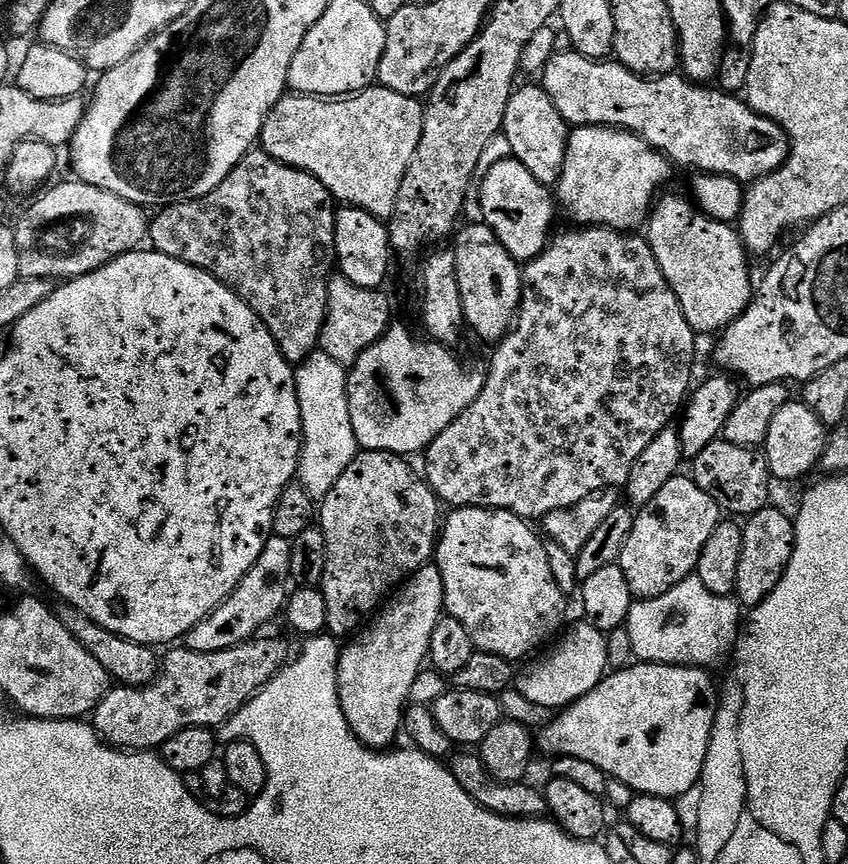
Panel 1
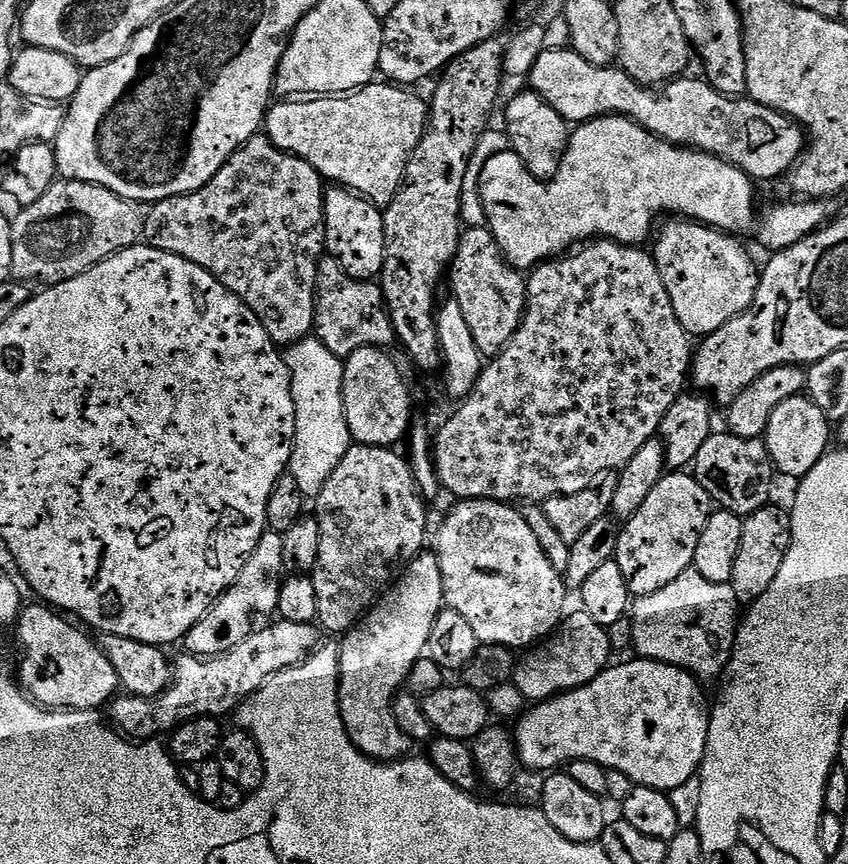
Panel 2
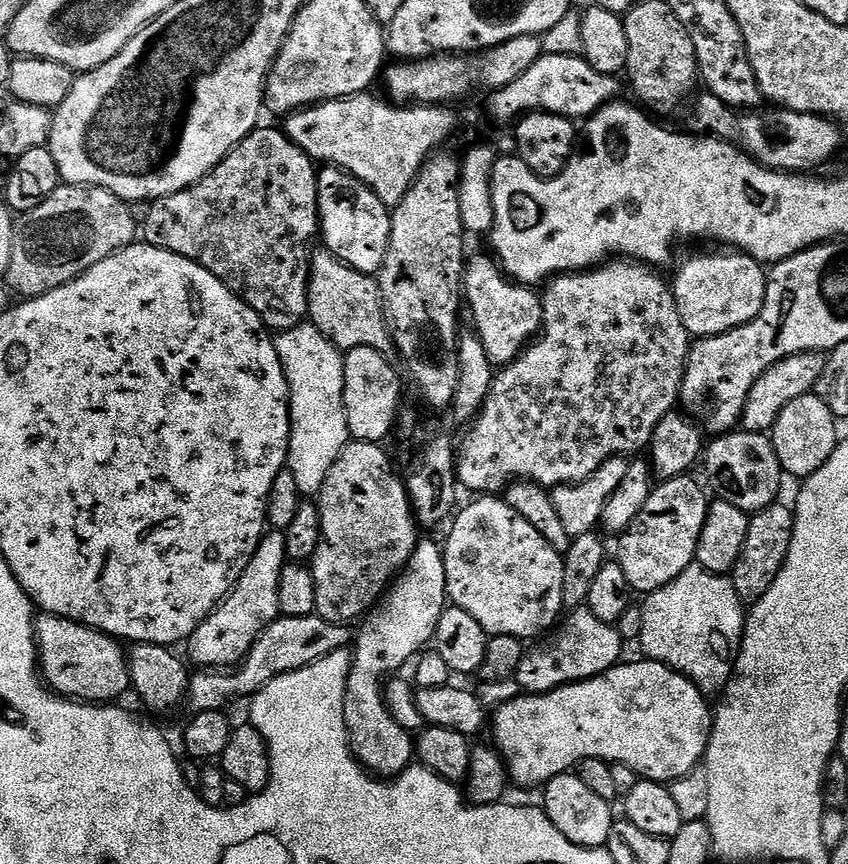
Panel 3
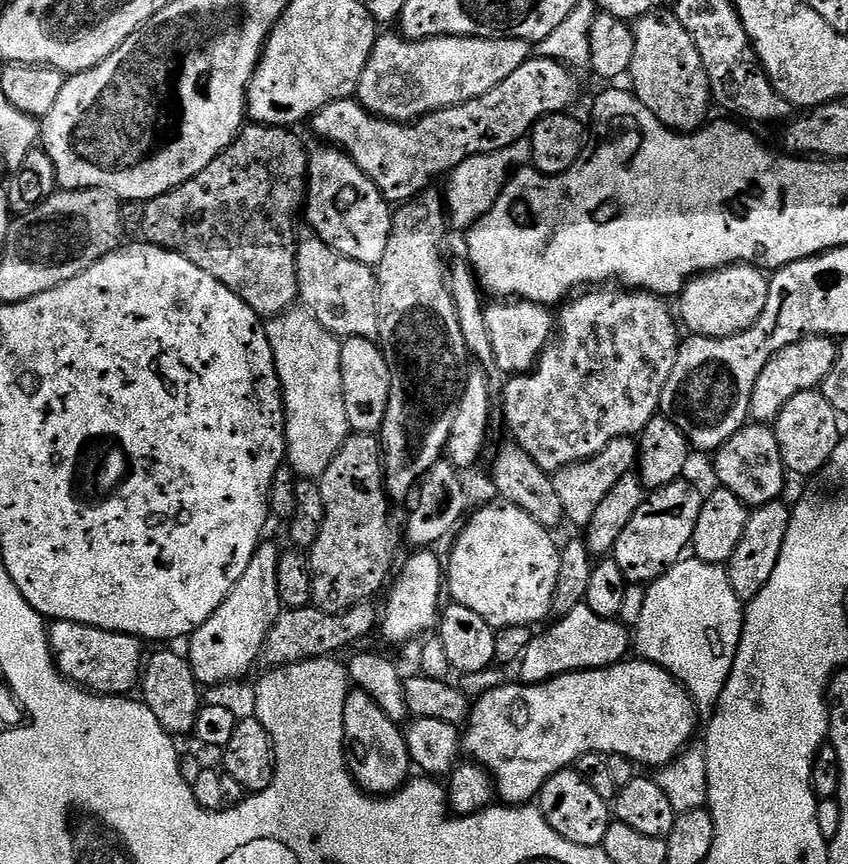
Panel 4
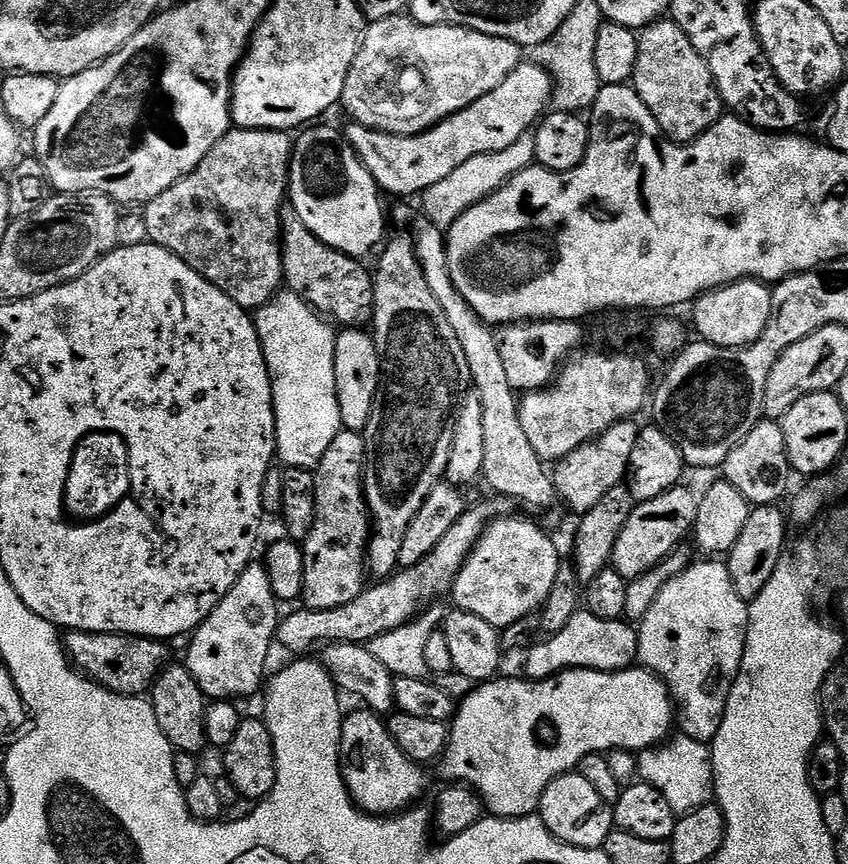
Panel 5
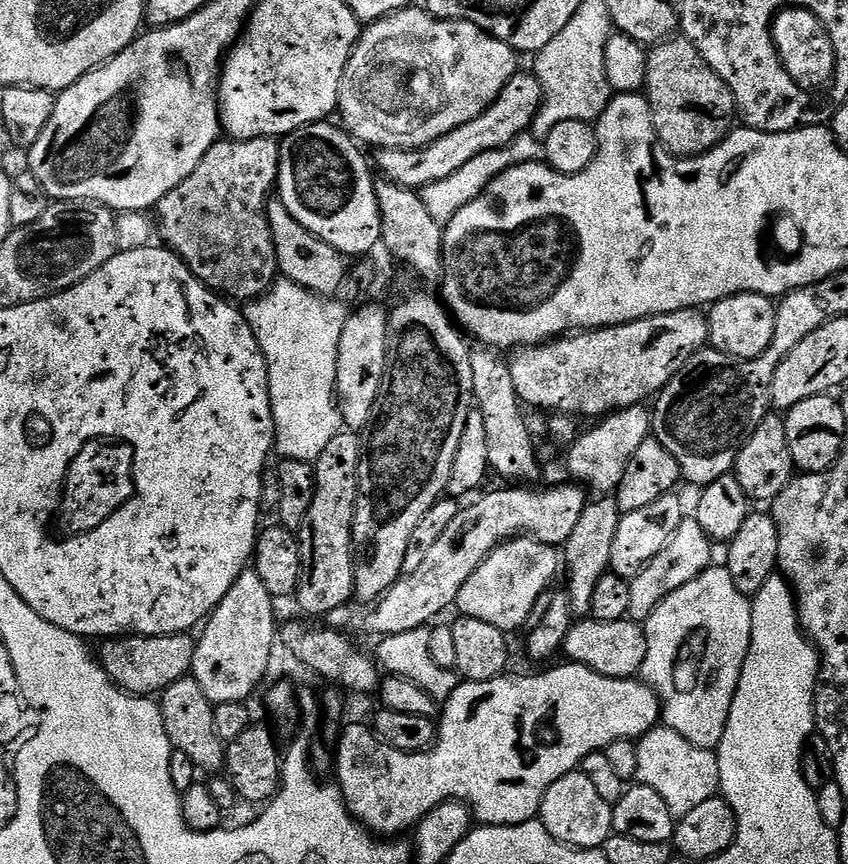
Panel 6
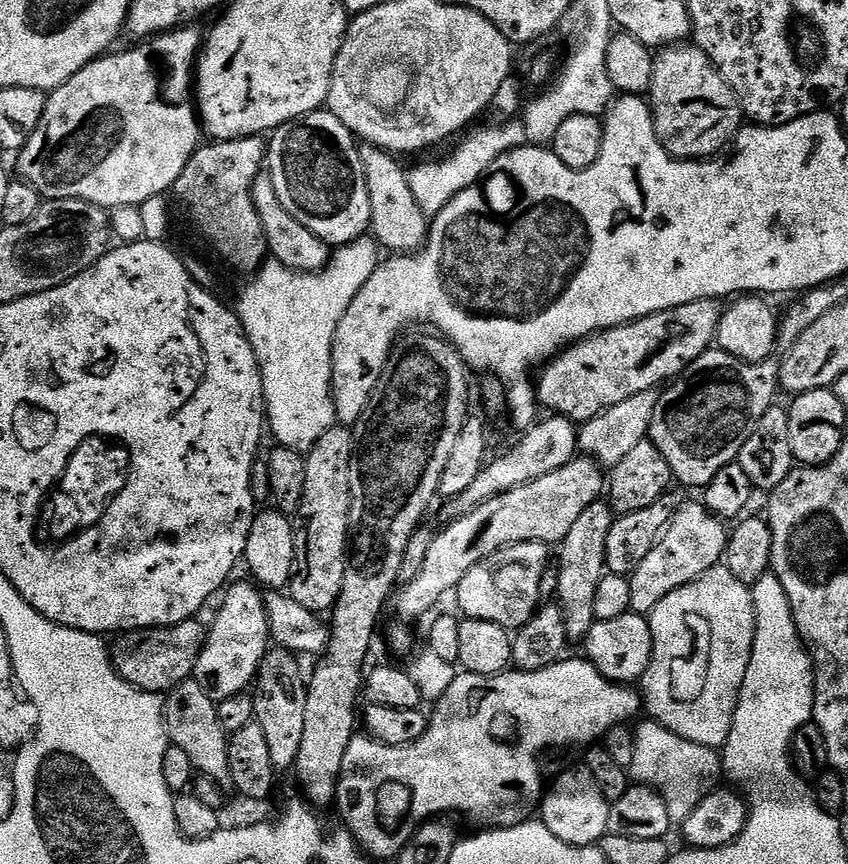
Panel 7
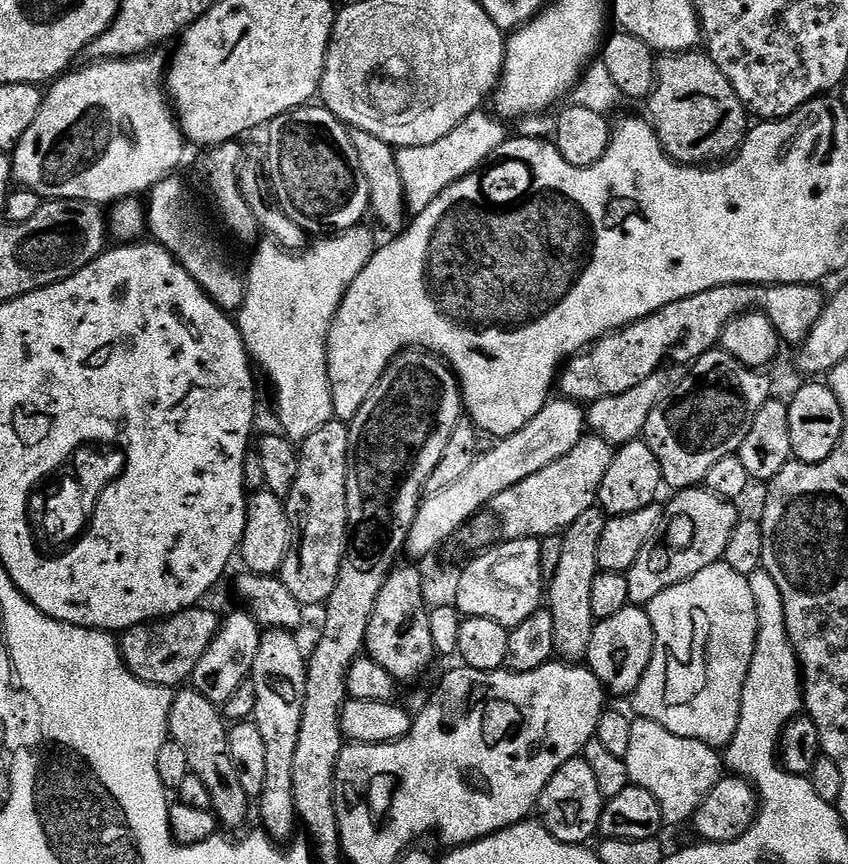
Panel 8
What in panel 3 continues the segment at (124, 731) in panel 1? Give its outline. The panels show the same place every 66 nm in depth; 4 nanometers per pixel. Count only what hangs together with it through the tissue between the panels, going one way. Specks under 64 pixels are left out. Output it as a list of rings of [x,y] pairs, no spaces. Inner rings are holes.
[[[315,614],[310,616],[280,616],[260,635],[248,655],[235,665],[234,673],[228,670],[200,670],[191,677],[187,699],[192,700],[192,712],[221,711],[236,695],[251,698],[262,691],[274,678],[302,670],[339,648],[353,643],[354,632],[343,624],[331,624]]]

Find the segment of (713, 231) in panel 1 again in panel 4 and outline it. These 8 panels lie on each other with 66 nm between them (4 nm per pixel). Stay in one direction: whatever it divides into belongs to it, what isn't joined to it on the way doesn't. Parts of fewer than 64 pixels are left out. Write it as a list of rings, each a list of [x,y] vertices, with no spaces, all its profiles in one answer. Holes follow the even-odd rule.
[[[732,264],[717,272],[705,272],[689,280],[678,297],[678,316],[691,335],[706,338],[726,338],[746,329],[766,310],[769,277],[750,264]]]

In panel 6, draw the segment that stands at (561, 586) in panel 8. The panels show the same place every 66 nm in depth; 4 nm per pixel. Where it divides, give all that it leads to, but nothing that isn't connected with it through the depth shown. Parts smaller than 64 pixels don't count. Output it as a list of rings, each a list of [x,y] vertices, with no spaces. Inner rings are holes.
[[[596,498],[596,501],[585,503],[582,510],[582,518],[574,525],[570,538],[562,546],[562,564],[568,567],[568,605],[577,617],[584,618],[590,613],[590,601],[594,599],[594,586],[598,586],[598,578],[602,578],[612,567],[610,562],[610,549],[614,547],[614,534],[618,534],[618,522],[621,518],[621,511],[612,498]]]

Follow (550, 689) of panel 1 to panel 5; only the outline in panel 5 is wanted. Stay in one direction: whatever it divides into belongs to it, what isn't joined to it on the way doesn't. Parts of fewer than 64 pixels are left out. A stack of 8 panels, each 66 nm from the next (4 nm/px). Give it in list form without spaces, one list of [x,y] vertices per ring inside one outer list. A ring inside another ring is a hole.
[[[586,610],[578,611],[562,630],[551,633],[541,644],[533,643],[527,649],[528,657],[524,660],[523,675],[529,680],[545,680],[548,676],[554,676],[557,672],[571,670],[574,668],[593,668],[595,672],[621,672],[624,668],[633,667],[640,655],[640,637],[637,629],[631,623],[624,620],[603,620],[594,618]]]

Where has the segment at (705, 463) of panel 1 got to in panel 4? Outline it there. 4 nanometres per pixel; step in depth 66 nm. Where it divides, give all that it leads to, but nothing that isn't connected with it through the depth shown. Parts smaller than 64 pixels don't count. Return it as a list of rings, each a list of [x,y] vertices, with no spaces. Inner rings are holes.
[[[749,423],[734,438],[730,438],[714,453],[716,459],[716,481],[719,487],[730,490],[734,498],[752,508],[760,508],[772,500],[780,500],[784,492],[786,469],[782,462],[782,450],[771,427]]]

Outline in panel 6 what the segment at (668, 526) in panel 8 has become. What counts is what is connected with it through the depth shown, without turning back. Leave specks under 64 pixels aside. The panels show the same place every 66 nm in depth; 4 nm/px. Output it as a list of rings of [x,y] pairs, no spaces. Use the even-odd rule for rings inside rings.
[[[686,518],[678,526],[678,530],[674,530],[674,534],[670,538],[670,542],[666,542],[666,546],[662,546],[662,550],[658,550],[658,554],[654,554],[654,558],[641,572],[637,572],[630,580],[630,610],[627,619],[643,622],[650,618],[650,614],[654,611],[664,599],[674,590],[678,590],[686,582],[690,582],[695,576],[699,576],[705,568],[713,563],[712,548],[714,541],[706,534],[706,530],[702,530],[702,526],[694,518]]]

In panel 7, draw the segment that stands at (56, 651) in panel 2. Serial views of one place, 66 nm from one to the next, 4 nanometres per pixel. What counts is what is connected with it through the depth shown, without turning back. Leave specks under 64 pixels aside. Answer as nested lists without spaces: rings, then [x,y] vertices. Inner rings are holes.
[[[193,618],[165,628],[139,628],[136,632],[117,635],[113,639],[116,641],[110,644],[112,664],[117,674],[128,684],[157,694],[167,694],[183,680],[193,679],[206,639],[205,625],[200,625],[198,621]]]

